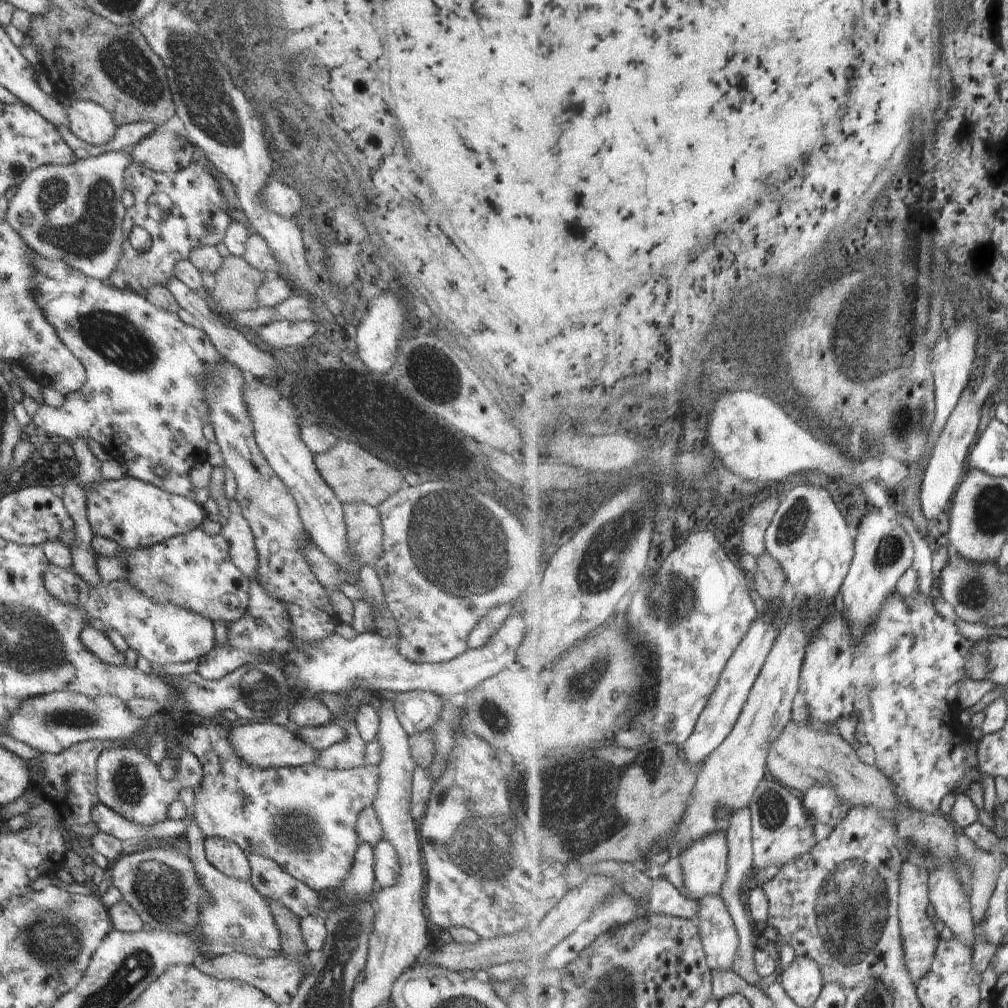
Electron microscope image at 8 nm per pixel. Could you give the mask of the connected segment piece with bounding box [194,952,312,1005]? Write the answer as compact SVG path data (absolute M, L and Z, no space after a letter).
M235 952L226 955L221 954L217 957L199 957L195 960L194 966L200 972L223 981L236 980L247 985L250 984L266 996L269 996L274 1004L280 1005L286 1004L294 998L299 989L299 984L312 969L308 955L307 952L304 957L298 958L301 960L301 964L297 965L295 963L296 959L289 959L282 954L277 957L249 957L244 953Z

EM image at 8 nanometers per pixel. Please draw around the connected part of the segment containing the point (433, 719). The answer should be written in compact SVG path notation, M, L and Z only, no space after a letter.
M406 691L392 695L395 712L408 735L430 731L440 720L443 702L430 691Z

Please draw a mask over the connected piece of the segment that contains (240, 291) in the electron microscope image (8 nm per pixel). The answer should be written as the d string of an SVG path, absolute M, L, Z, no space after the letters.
M230 255L223 258L223 265L214 278L216 286L212 294L220 312L237 313L262 307L257 290L265 281L265 272L254 268L244 257Z

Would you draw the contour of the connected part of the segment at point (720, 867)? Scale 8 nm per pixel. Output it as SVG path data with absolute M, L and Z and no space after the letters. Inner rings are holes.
M724 831L708 833L691 847L677 853L684 867L684 878L687 892L685 895L693 901L702 902L707 896L722 895L729 875L729 840Z

